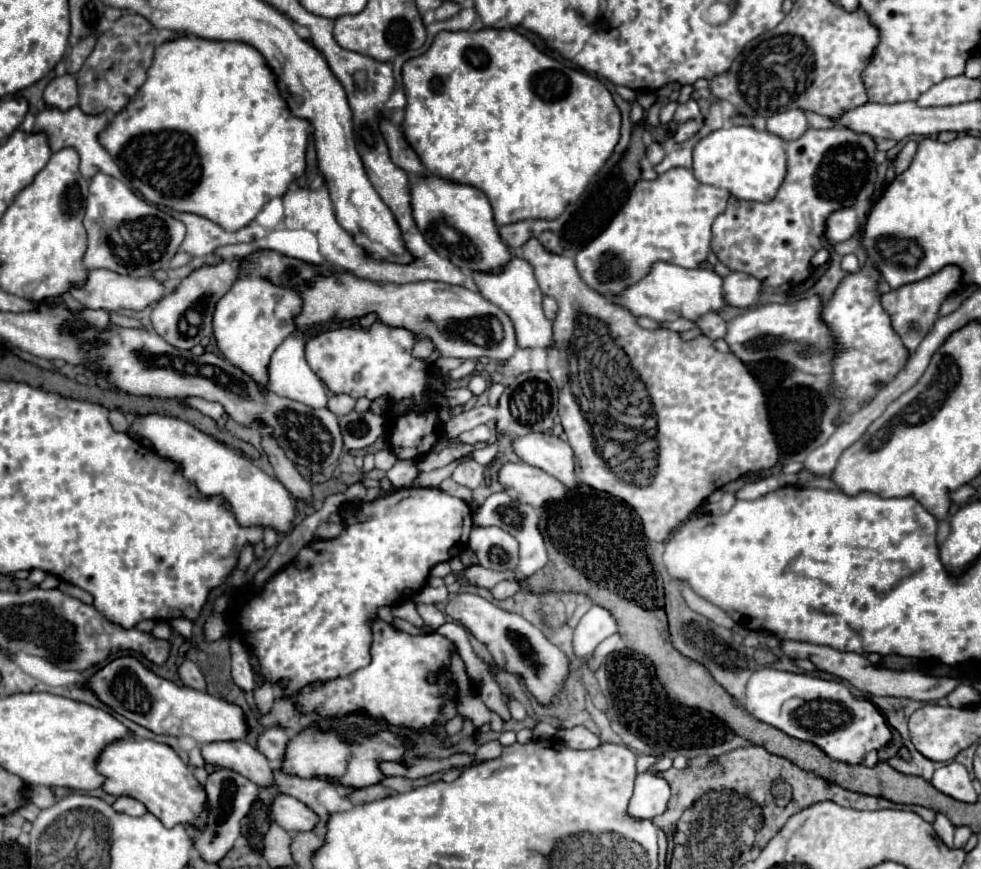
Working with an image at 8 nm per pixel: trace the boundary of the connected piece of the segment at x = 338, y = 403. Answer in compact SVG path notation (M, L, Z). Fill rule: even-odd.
M347 394L331 396L329 402L327 402L327 408L333 410L333 414L337 414L337 416L345 416L345 414L349 414L349 412L353 410L353 406L355 406L355 400L349 398Z

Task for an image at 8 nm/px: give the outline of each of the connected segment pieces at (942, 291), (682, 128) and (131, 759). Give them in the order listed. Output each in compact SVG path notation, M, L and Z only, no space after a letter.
M947 264L939 272L927 276L927 278L923 278L919 282L905 284L905 286L895 288L895 290L891 290L891 292L887 292L887 294L881 296L881 306L891 316L891 328L901 338L901 342L907 348L909 356L915 354L915 350L919 348L919 344L923 342L923 338L933 330L935 322L939 320L939 308L941 308L941 304L951 294L955 294L955 290L959 290L961 284L963 284L963 270L961 270L961 266Z
M689 120L685 124L677 126L677 132L673 134L673 142L685 142L693 136L697 136L697 132L703 128L703 120Z
M141 738L113 742L97 760L97 770L105 776L103 790L107 794L139 800L155 818L159 818L163 826L173 828L177 824L189 824L195 830L203 830L207 826L209 808L205 788L195 780L191 768L177 756L171 746Z

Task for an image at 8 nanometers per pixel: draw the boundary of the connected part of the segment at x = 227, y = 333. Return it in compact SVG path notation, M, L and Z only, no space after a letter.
M259 274L241 278L241 282L237 282L237 286L233 286L233 290L229 290L229 294L217 302L217 310L213 314L213 332L219 350L237 368L245 370L245 374L249 374L253 380L267 386L269 358L281 346L281 342L293 334L295 318L301 314L301 306L301 292L297 290L277 286Z

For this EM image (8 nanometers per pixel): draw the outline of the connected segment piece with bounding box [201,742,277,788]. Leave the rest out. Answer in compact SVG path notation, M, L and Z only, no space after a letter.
M211 742L201 746L205 762L237 770L259 788L277 788L269 760L247 742Z

